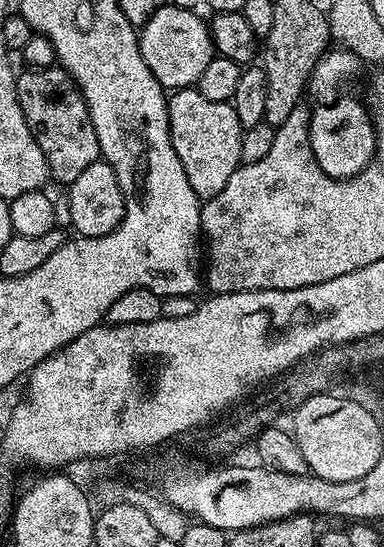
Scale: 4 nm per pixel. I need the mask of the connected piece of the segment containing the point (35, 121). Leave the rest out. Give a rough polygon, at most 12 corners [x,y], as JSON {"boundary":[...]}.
{"boundary":[[59,65],[16,80],[49,175],[101,161],[88,106]]}

